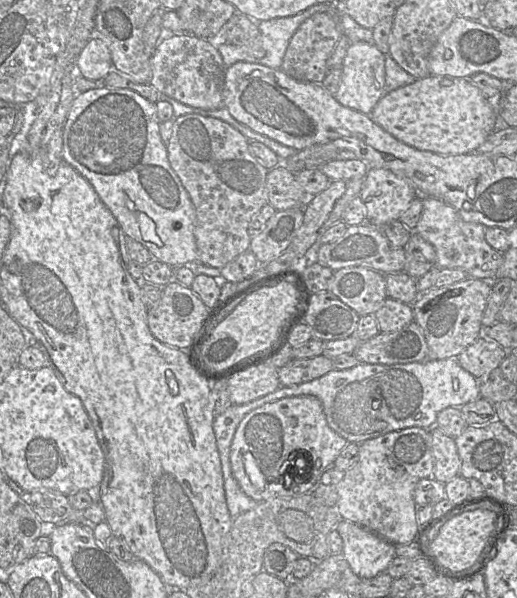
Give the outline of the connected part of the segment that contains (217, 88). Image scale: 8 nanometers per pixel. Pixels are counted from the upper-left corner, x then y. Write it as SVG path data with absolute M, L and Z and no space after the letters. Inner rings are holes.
M188 33L175 34L159 40L151 59L152 78L149 83L164 94L184 105L214 110L223 105L226 66L218 52L216 41L207 41Z

